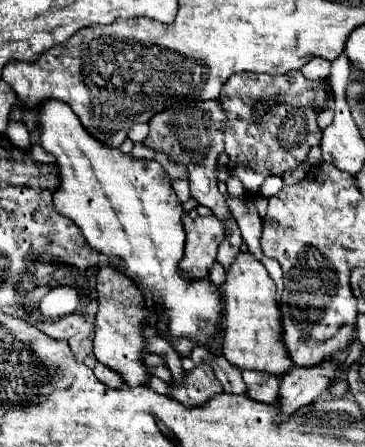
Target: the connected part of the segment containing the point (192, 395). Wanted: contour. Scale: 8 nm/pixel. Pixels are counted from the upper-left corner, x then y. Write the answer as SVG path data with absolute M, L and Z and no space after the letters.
M200 364L194 370L186 372L184 384L170 384L172 398L182 402L184 406L198 406L204 404L212 394L222 392L222 384L216 380L210 366Z

